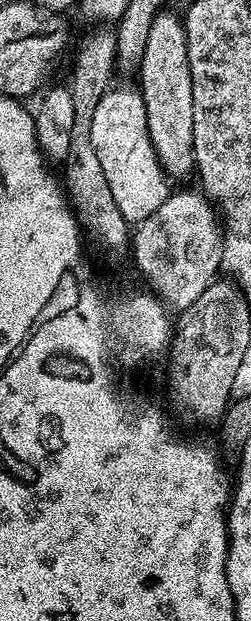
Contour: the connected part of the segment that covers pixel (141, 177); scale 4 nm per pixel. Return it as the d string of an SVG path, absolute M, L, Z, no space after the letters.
M113 86L108 89L102 102L98 102L94 109L94 122L90 122L90 138L98 153L102 171L106 173L110 194L114 194L118 210L122 210L122 217L126 221L132 216L140 216L144 220L150 218L150 214L162 202L167 201L170 195L170 179L155 156L147 129L146 106L135 87Z

